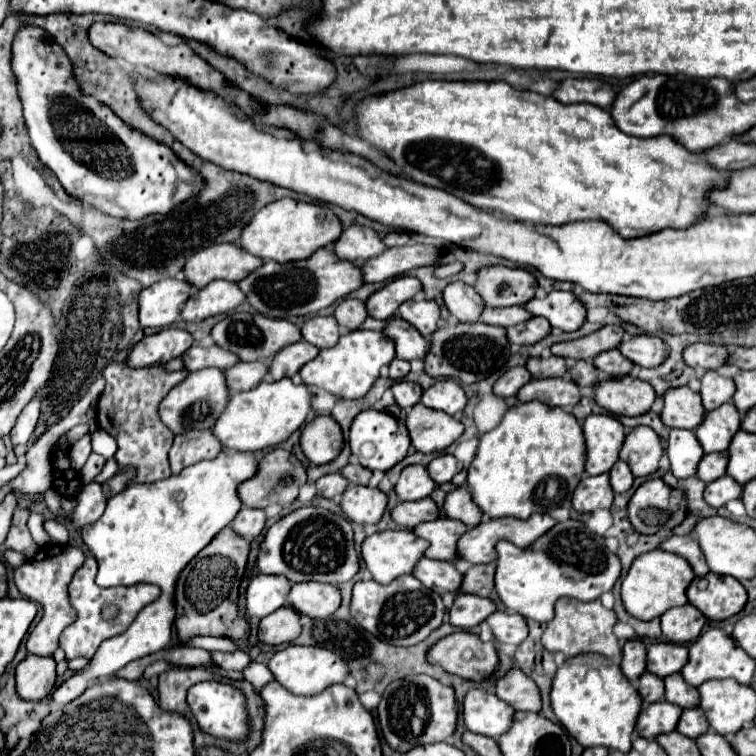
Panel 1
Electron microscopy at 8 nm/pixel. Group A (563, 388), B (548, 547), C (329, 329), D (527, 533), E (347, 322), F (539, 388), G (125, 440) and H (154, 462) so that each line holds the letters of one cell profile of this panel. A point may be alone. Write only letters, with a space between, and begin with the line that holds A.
A F
B
C
D
E
G H

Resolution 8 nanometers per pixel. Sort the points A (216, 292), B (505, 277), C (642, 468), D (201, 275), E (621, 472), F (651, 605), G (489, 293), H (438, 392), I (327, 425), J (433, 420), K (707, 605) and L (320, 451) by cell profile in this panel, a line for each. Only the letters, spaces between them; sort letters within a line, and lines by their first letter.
A
B G
C
D
E
F
H
I L
J
K

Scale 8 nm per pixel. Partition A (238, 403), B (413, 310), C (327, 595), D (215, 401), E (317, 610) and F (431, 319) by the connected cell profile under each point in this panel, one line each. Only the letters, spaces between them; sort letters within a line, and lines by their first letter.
A
B F
C E
D

